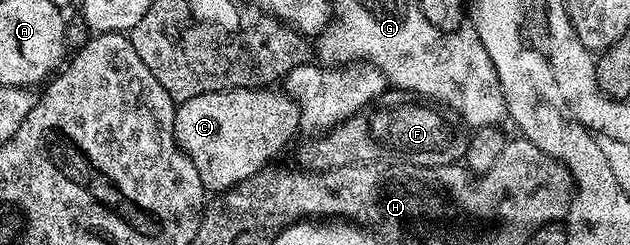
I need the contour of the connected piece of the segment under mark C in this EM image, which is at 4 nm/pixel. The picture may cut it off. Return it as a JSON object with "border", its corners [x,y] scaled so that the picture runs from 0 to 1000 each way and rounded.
{"border":[[[387,363],[384,371],[340,371],[338,380],[319,376],[313,396],[300,396],[289,408],[279,433],[278,445],[278,580],[284,592],[284,612],[292,633],[300,637],[305,657],[310,661],[310,686],[313,706],[319,722],[324,767],[335,788],[352,788],[362,780],[363,767],[373,763],[383,739],[389,739],[395,722],[402,722],[411,698],[416,698],[419,682],[425,678],[432,661],[430,649],[462,563],[467,559],[473,535],[478,535],[478,490],[475,478],[475,433],[468,420],[468,408],[460,388],[451,380],[443,363]]]}

